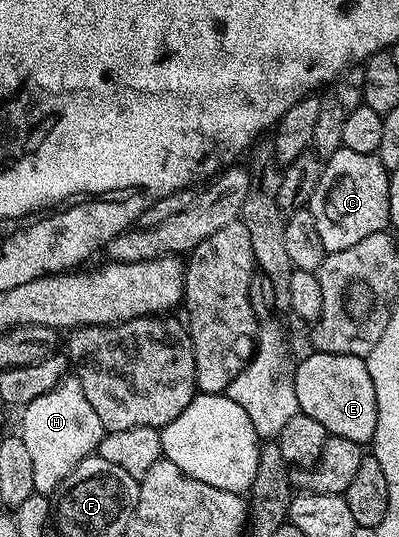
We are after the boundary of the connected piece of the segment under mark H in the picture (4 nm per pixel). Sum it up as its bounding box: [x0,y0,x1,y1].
[21,374,105,494]

